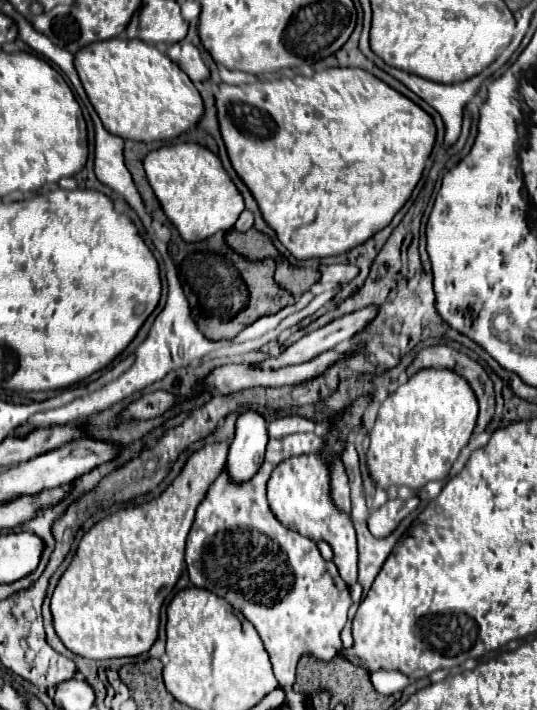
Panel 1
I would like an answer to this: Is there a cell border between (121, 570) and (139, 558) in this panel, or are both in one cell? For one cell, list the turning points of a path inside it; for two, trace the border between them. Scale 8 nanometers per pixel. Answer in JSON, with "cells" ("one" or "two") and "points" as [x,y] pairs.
{"cells":"one","points":[[131,565]]}

